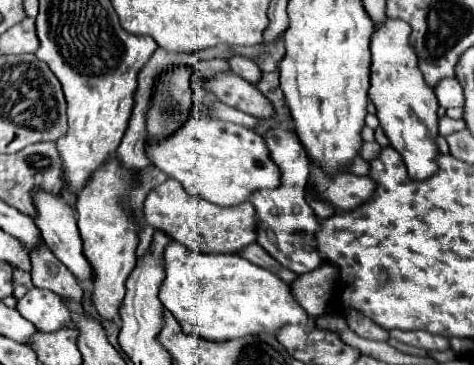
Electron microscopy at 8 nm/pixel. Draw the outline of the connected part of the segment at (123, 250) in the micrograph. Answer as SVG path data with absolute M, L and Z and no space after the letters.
M115 157L107 165L103 165L99 171L95 171L93 175L95 177L91 177L91 181L87 183L87 189L79 193L79 199L75 203L77 227L83 237L83 255L91 261L95 269L95 281L93 281L95 287L91 293L93 307L103 319L115 321L119 317L119 307L125 297L125 281L137 263L135 247L139 243L139 229L131 221L133 219L131 213L123 211L123 205L119 201L129 201L135 209L137 219L143 219L141 207L143 207L143 199L147 197L147 191L167 181L167 175L151 165L143 171L141 175L143 181L139 181L139 185L129 185L127 173L119 169L119 161L115 161Z

